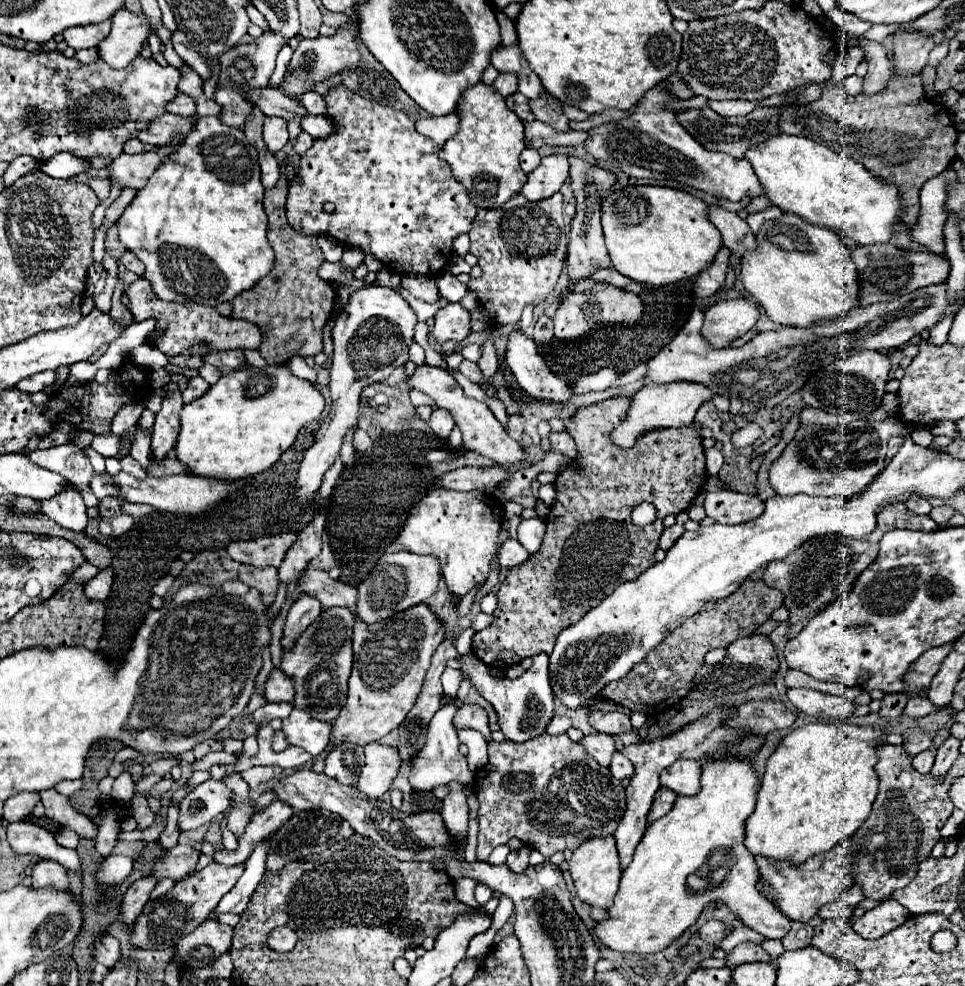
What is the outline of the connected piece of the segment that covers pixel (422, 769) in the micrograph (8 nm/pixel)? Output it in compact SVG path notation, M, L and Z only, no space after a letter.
M446 667L444 673L442 673L442 687L444 687L444 697L446 697L446 705L442 705L430 725L428 725L428 737L426 737L426 745L424 749L418 753L418 757L412 761L412 771L410 771L410 785L414 791L420 791L420 793L430 793L434 787L438 785L446 785L450 781L460 781L464 785L470 785L472 783L472 775L468 771L468 765L466 765L466 757L458 751L458 737L456 737L456 727L454 727L454 715L456 715L456 691L458 691L458 685L462 681L462 673L458 669L450 669Z

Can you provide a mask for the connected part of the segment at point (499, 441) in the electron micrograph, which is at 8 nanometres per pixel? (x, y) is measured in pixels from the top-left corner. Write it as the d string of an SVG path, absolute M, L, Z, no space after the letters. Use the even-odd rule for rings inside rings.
M420 365L416 367L416 371L412 375L406 377L406 385L408 389L418 389L426 395L430 395L434 399L434 403L442 409L446 409L456 425L460 427L462 431L462 439L464 439L464 449L468 451L476 451L484 457L488 457L490 461L494 463L502 463L502 465L508 465L508 463L516 463L524 457L524 449L522 445L518 445L508 433L506 429L500 425L500 421L494 417L494 413L490 411L490 407L486 403L480 403L476 399L470 399L464 395L462 387L458 385L458 381L454 379L454 375L446 369L440 369L440 367L432 367L432 365Z

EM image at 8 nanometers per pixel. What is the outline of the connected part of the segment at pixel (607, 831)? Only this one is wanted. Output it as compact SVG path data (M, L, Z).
M564 733L558 737L538 735L524 743L490 741L488 763L474 777L474 795L480 801L478 861L488 861L492 849L508 843L512 837L538 849L546 859L556 851L564 851L564 847L578 849L588 839L612 835L626 809L626 789L622 787L622 781L612 777L608 767L598 765L590 755L586 755L580 743L570 741Z

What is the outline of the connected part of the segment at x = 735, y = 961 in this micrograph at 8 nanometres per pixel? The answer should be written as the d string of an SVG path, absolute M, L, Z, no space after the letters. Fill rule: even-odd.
M742 943L726 955L726 961L728 961L728 967L738 967L742 963L752 963L752 961L770 963L772 959L758 943Z

